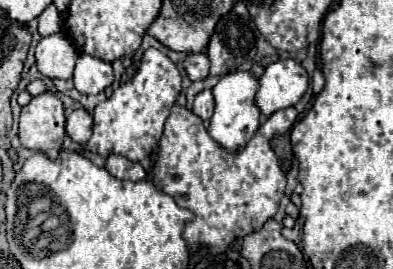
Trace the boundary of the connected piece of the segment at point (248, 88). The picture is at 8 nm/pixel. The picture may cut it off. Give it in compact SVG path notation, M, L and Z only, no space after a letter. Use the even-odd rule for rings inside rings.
M230 72L220 78L220 82L212 88L214 94L214 114L210 118L210 136L222 144L226 150L240 150L246 142L256 134L260 112L254 106L254 94L258 90L258 80L250 76L250 72Z

